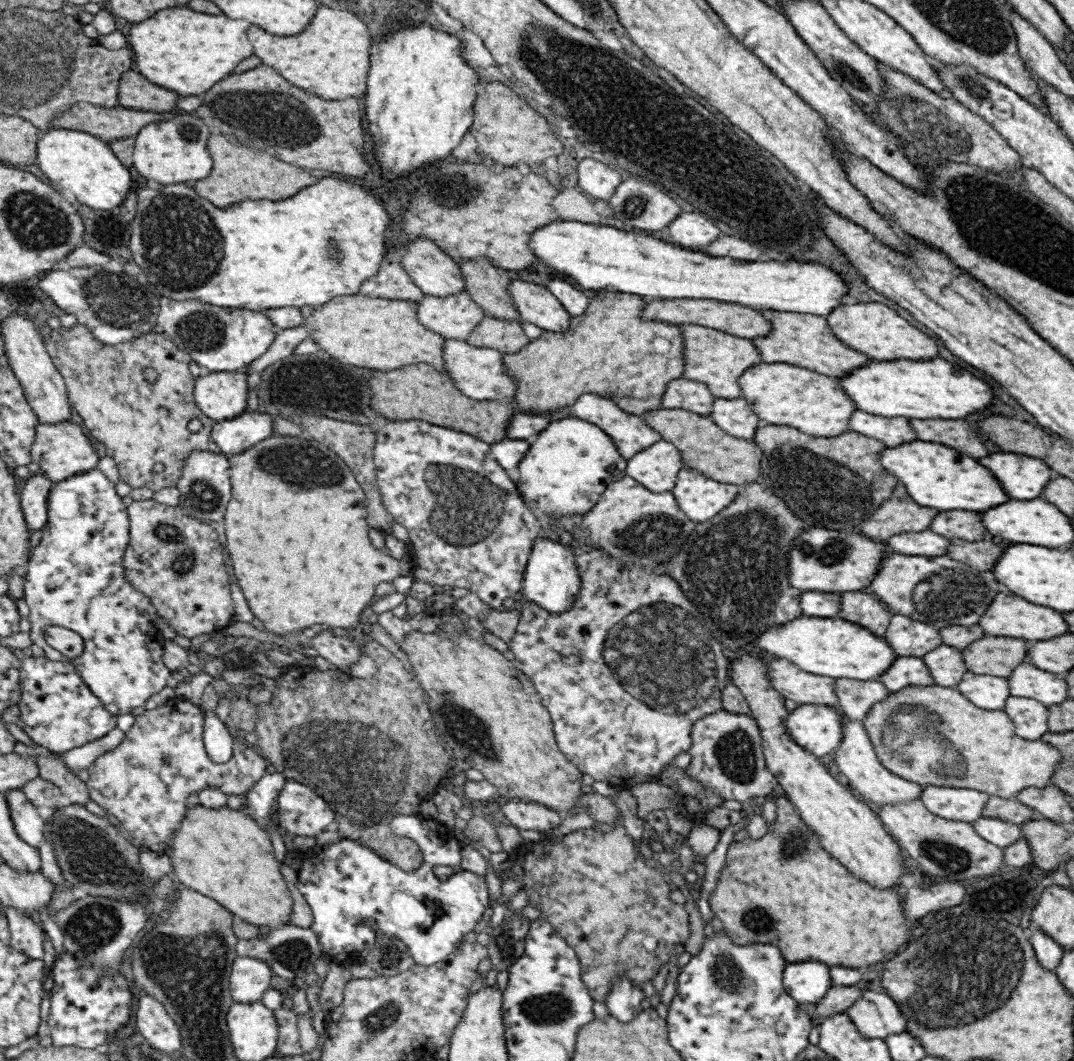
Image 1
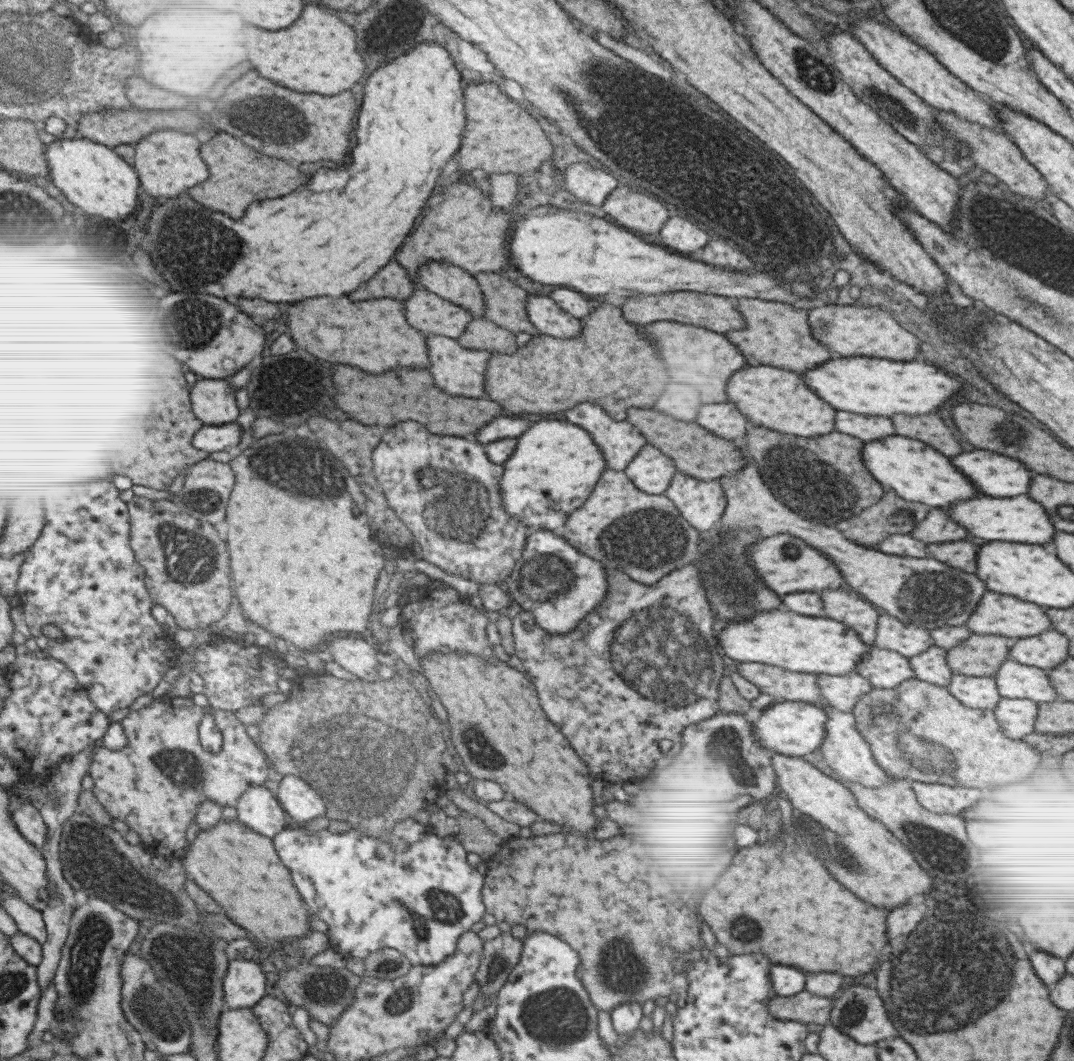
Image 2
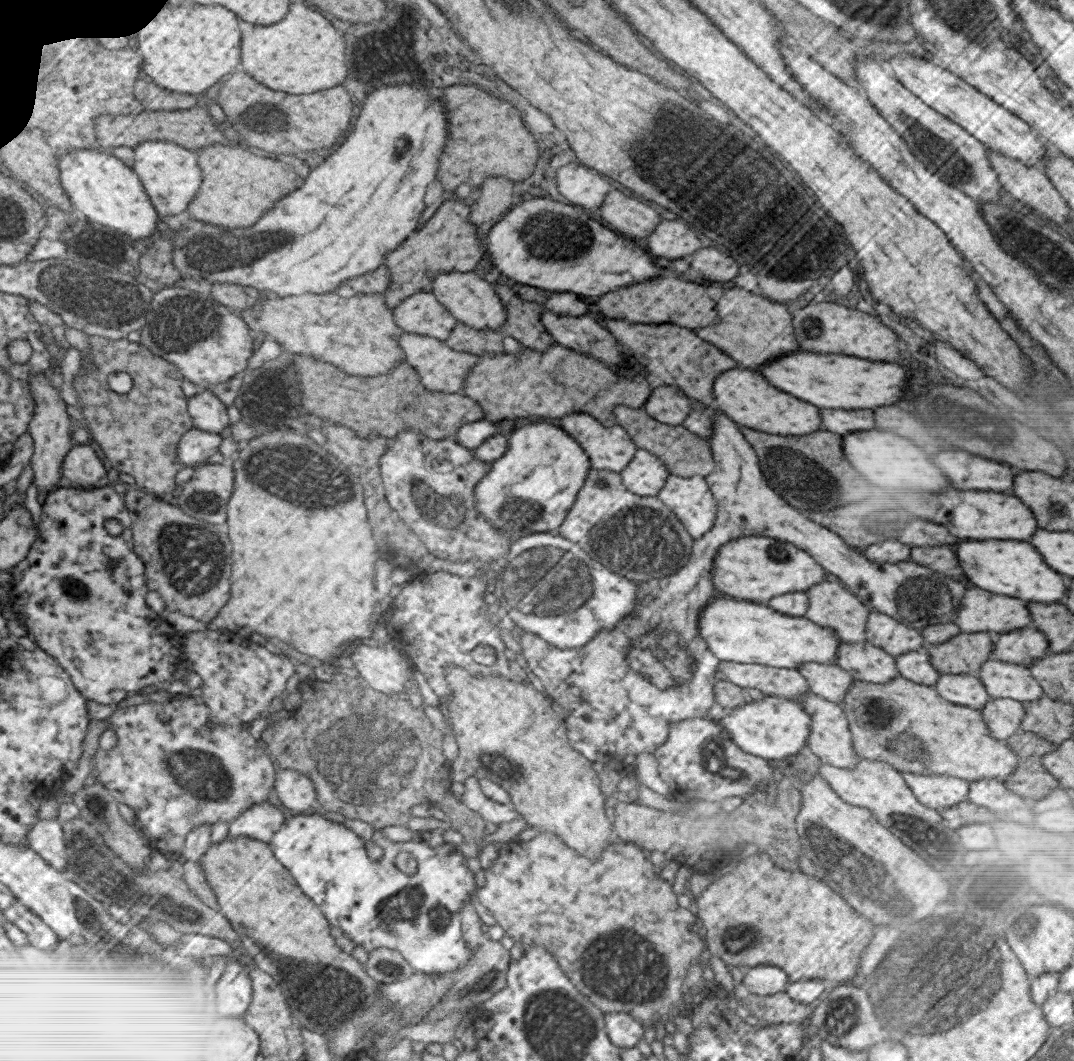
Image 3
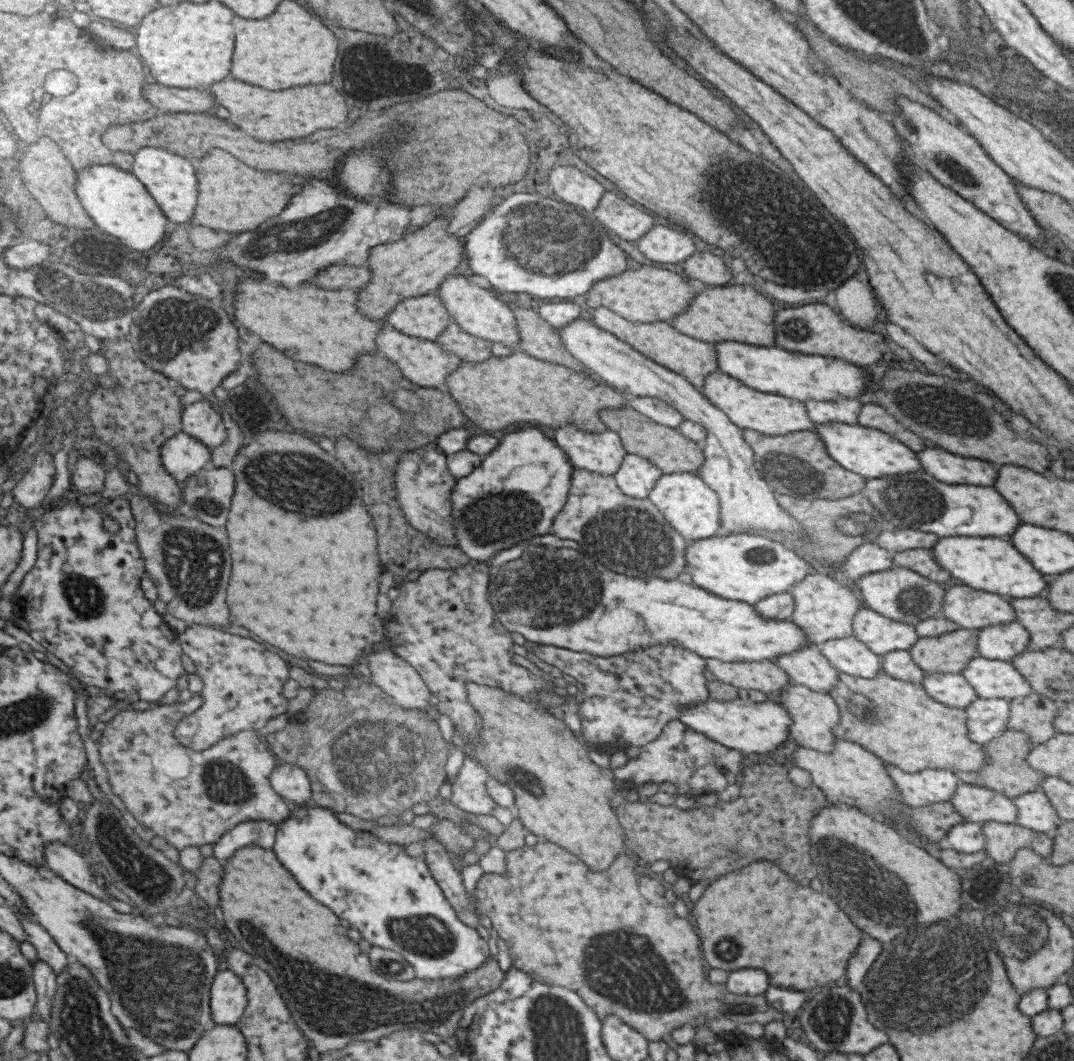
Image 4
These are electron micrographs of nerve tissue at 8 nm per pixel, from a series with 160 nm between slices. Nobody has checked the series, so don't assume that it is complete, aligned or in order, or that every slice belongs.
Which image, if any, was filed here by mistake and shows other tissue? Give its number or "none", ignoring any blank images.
none

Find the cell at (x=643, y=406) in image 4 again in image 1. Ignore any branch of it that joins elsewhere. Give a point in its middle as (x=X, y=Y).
(x=689, y=395)

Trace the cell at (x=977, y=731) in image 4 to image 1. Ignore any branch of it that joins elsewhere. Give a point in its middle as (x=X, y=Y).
(x=1030, y=718)

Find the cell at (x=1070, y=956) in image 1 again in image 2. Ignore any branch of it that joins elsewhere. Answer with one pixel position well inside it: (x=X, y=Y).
(x=1068, y=994)

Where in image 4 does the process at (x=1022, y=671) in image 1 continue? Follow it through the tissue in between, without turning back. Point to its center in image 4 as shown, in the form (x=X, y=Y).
(x=992, y=679)

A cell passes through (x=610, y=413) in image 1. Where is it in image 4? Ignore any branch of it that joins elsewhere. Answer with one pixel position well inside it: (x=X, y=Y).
(x=601, y=454)

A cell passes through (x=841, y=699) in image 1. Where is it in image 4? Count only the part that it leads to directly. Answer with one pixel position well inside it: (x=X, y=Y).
(x=807, y=668)

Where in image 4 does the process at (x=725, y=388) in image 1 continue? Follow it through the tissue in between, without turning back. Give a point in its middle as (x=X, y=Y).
(x=694, y=360)

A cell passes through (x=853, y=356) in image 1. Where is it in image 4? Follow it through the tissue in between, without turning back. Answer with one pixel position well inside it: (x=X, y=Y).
(x=736, y=313)

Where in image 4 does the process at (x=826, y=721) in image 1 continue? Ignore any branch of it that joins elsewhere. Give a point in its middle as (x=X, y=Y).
(x=759, y=728)

